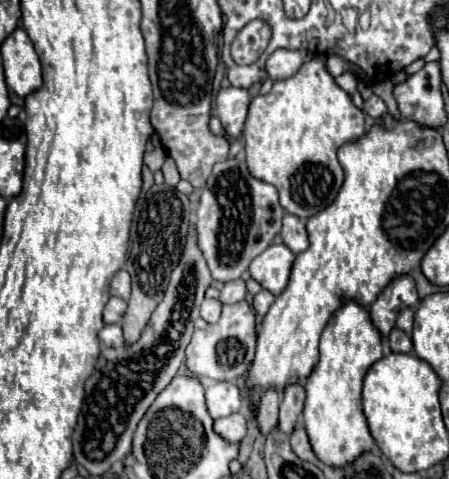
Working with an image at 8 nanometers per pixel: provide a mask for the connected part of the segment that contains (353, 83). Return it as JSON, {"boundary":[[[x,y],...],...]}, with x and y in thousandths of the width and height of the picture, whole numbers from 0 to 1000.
{"boundary":[[[764,152],[762,157],[746,163],[746,171],[759,182],[773,188],[773,194],[784,198],[795,188],[795,165],[793,161],[777,152]]]}

